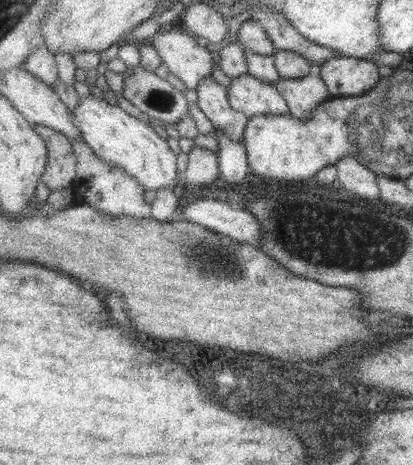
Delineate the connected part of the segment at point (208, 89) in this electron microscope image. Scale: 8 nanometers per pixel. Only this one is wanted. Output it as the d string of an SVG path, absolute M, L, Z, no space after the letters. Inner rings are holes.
M209 75L199 80L196 96L196 104L215 129L214 135L221 133L229 138L229 141L243 144L243 131L248 117L231 109L226 88Z

